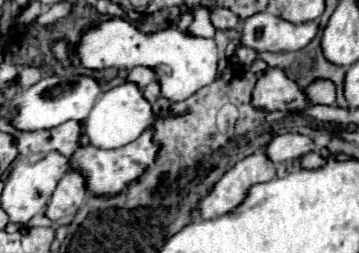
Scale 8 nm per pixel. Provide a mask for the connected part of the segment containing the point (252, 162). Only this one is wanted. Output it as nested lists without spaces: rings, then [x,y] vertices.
[[[263,152],[245,156],[225,172],[225,176],[209,190],[205,198],[199,200],[197,204],[199,216],[203,220],[209,220],[223,216],[225,212],[231,212],[237,204],[241,204],[251,184],[269,182],[273,178],[275,178],[275,166]]]

